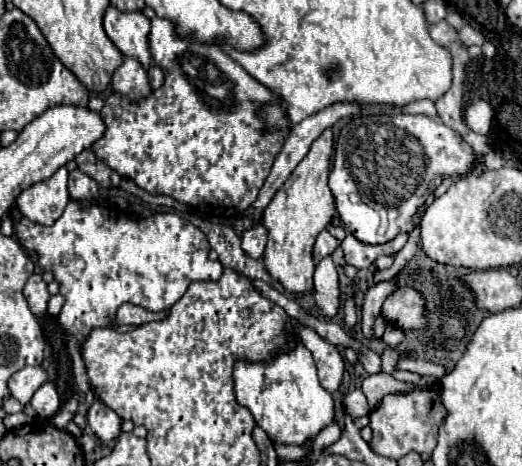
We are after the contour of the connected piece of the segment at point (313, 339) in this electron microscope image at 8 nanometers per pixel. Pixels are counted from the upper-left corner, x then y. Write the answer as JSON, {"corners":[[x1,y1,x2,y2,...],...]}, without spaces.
{"corners":[[298,326,300,338,304,342,304,346,312,352,316,368,318,368,318,376,320,376,320,384,328,390,328,392,336,392,336,388,340,386,342,374,344,374,344,360,338,352,336,346,324,342,314,330]]}

